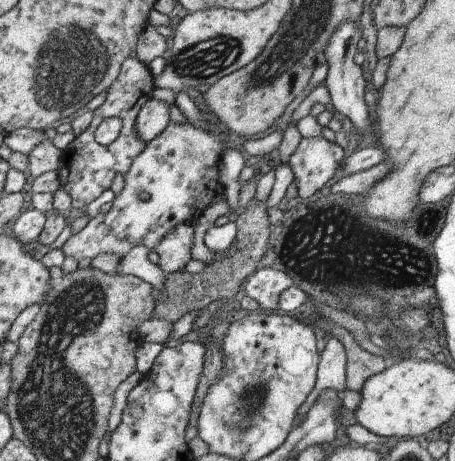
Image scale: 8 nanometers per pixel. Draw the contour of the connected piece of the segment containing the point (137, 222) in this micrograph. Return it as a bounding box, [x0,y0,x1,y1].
[61,110,233,262]

